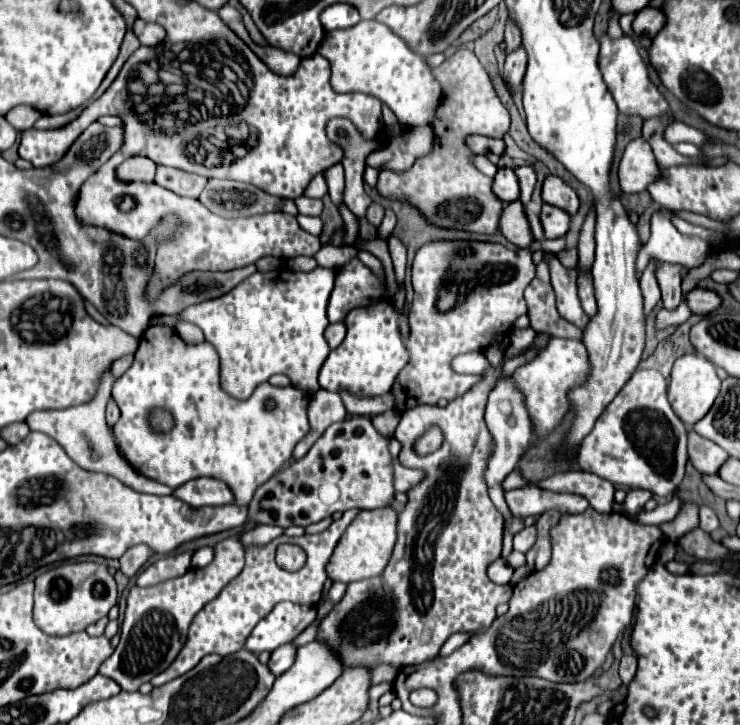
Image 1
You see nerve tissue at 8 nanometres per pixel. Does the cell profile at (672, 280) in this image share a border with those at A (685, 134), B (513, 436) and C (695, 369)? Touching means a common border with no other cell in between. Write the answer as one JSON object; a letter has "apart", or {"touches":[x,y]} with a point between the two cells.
{"A":"apart","B":"apart","C":"apart"}

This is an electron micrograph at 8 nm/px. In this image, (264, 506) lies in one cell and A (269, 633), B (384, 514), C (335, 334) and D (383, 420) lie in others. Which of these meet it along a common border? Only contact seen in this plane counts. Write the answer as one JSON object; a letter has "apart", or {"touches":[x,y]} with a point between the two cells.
{"A":"apart","B":{"touches":[377,508]},"C":"apart","D":{"touches":[376,430]}}

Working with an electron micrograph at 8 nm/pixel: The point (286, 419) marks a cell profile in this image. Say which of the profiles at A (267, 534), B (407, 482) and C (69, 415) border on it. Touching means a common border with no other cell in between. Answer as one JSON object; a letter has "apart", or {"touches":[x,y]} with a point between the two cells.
{"A":"apart","B":"apart","C":{"touches":[135,469]}}

